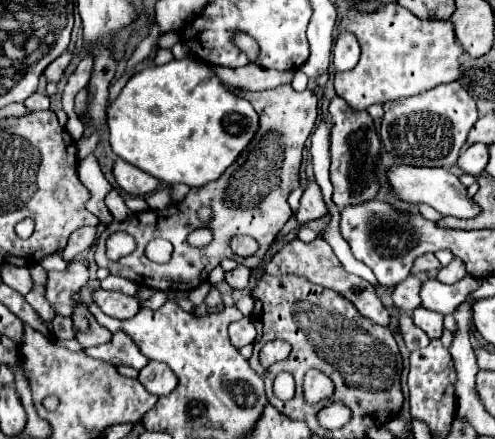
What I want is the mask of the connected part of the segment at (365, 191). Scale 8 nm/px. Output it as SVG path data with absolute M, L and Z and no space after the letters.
M334 96L330 100L328 112L332 122L332 130L330 130L330 138L332 138L330 180L334 184L332 202L342 210L352 204L364 204L376 196L378 184L374 178L374 164L378 162L380 140L374 130L372 116L366 110L352 110L340 96Z

